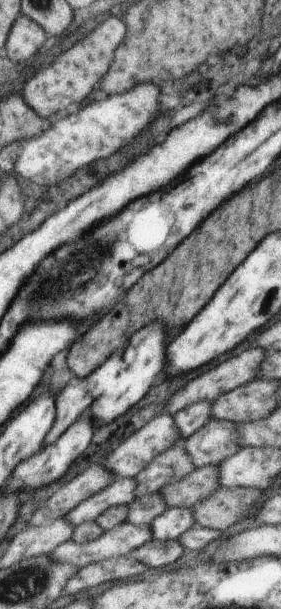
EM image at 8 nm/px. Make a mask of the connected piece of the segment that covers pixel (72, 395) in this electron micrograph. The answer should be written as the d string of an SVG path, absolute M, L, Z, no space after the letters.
M72 376L68 385L55 397L56 411L54 423L45 437L41 449L42 447L47 448L48 446L51 446L78 418L88 411L90 403L92 403L92 399L90 399L90 395L88 395L88 383L86 383L86 379Z

